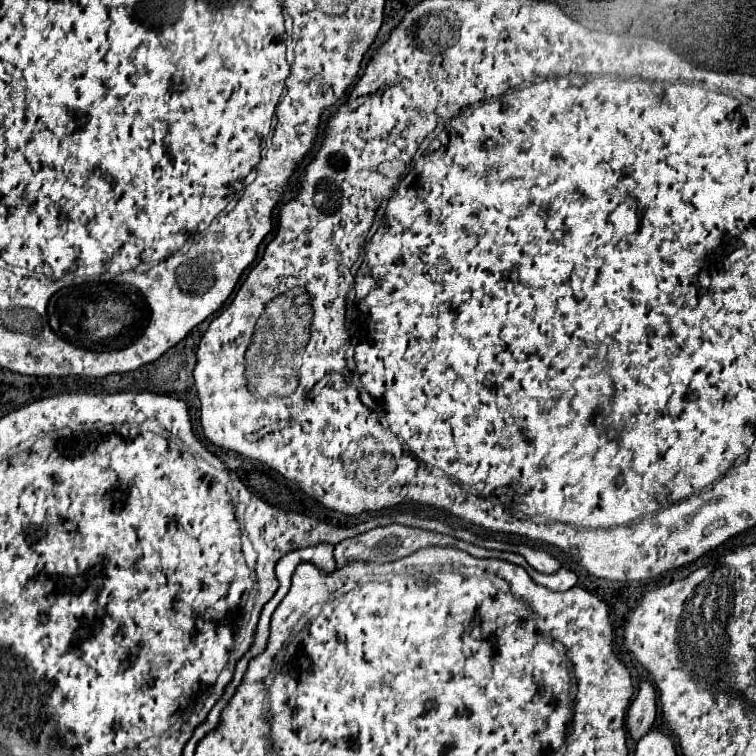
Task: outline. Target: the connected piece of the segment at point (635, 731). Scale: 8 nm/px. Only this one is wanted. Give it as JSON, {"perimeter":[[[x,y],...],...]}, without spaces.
{"perimeter":[[[640,680],[638,696],[628,710],[628,732],[634,740],[644,736],[656,718],[656,688],[648,680]]]}

